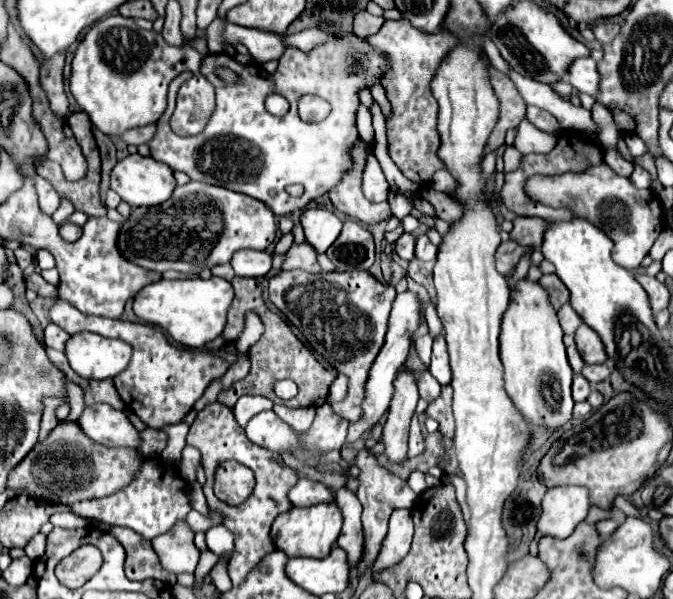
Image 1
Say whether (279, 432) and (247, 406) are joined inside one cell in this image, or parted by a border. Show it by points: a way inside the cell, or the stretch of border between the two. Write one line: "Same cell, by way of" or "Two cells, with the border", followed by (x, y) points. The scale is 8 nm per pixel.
Two cells, with the border (242, 429), (246, 428), (248, 421), (250, 421), (252, 417), (258, 415), (258, 413), (273, 410)

